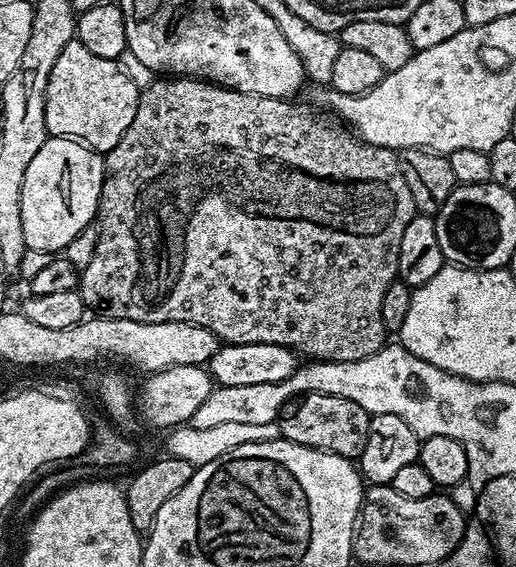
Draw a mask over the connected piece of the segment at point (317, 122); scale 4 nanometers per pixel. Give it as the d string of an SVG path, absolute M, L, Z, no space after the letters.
M204 78L153 79L151 86L141 91L134 122L122 134L118 146L104 156L97 246L90 264L81 271L78 285L85 309L93 308L93 313L106 318L130 318L130 322L194 322L194 326L210 330L224 344L258 342L286 346L312 360L350 362L372 356L384 347L382 298L397 279L398 246L402 246L402 234L410 218L417 215L399 155L391 148L368 144L335 119L327 120L306 105L292 102L279 96L236 92Z

